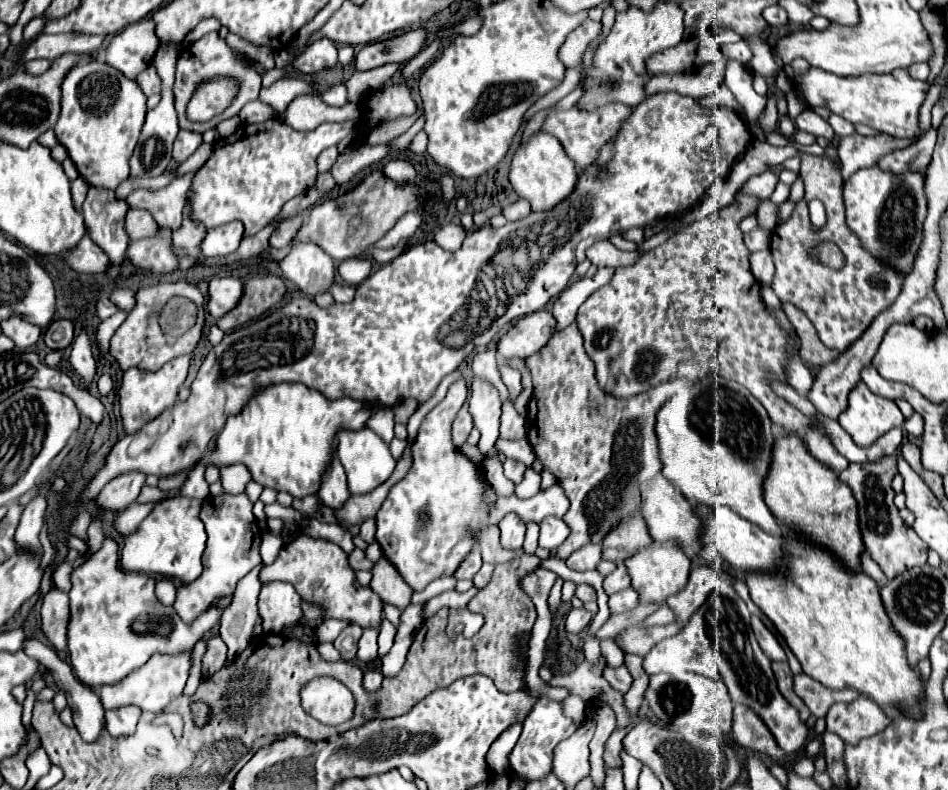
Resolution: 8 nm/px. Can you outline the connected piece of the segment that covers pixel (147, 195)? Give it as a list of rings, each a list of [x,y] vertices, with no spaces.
[[[194,172],[175,178],[169,186],[147,192],[147,190],[133,190],[125,200],[131,208],[145,208],[153,214],[155,222],[161,226],[169,226],[173,230],[181,224],[181,210],[185,204],[185,192],[189,190]]]

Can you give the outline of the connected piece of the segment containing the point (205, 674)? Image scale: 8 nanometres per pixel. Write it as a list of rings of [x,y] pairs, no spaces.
[[[211,636],[207,640],[207,650],[201,658],[203,668],[201,668],[201,680],[209,680],[215,672],[219,672],[225,666],[227,660],[227,646],[219,636]]]

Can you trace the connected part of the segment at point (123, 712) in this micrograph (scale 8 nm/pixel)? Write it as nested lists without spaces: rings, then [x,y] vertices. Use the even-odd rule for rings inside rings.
[[[123,706],[115,710],[105,712],[107,720],[107,730],[111,736],[129,736],[135,732],[137,720],[141,716],[141,710],[135,706]]]

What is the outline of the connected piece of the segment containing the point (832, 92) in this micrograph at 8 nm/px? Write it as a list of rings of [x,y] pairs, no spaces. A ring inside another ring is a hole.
[[[789,64],[783,70],[789,80],[801,90],[809,108],[823,106],[853,124],[867,124],[895,138],[911,138],[917,134],[917,114],[931,88],[927,82],[907,76],[907,70],[903,68],[897,68],[895,72],[883,76],[831,76],[821,68],[809,68],[803,74],[795,74]]]

